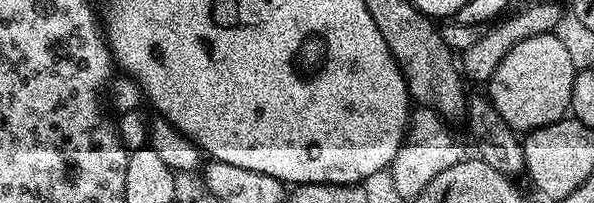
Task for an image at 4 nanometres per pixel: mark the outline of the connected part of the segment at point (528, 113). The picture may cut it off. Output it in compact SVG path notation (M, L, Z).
M553 32L532 36L500 60L488 83L488 97L515 132L529 132L567 117L575 73L567 49Z

